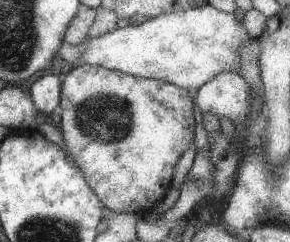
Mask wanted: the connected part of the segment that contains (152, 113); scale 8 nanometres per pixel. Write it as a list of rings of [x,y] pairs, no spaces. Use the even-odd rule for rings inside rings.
[[[89,64],[79,65],[71,69],[65,80],[62,82],[61,89],[61,123],[58,129],[63,134],[63,140],[66,148],[73,156],[73,160],[78,168],[84,173],[85,180],[91,185],[93,192],[100,196],[102,204],[113,212],[122,212],[123,214],[140,213],[143,217],[157,206],[157,202],[163,202],[163,196],[169,188],[171,182],[171,174],[175,170],[175,164],[179,160],[179,156],[183,154],[183,150],[187,150],[187,144],[193,140],[193,100],[189,96],[186,88],[179,88],[177,85],[171,84],[169,81],[161,79],[150,79],[137,76],[129,76],[123,72],[109,70],[103,66],[91,66]]]

